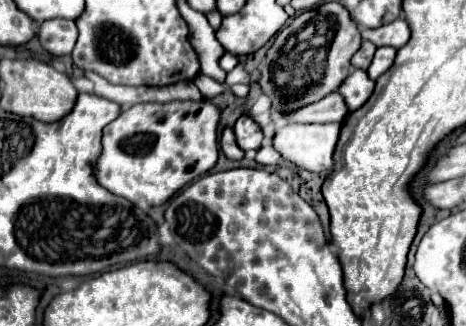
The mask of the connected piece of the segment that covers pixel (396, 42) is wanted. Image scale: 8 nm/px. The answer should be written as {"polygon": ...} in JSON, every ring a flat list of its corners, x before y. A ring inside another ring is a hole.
{"polygon":[[398,17,396,21,392,21,388,25,382,25,378,29,362,29,360,33,362,33,362,39,374,43,376,47,388,45,388,47,400,49,410,39,408,23,402,17]]}

